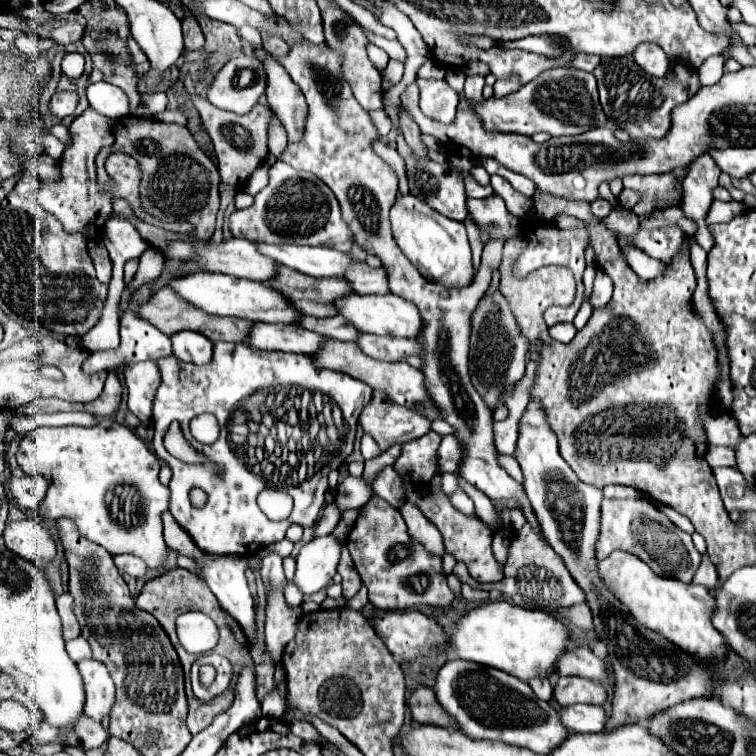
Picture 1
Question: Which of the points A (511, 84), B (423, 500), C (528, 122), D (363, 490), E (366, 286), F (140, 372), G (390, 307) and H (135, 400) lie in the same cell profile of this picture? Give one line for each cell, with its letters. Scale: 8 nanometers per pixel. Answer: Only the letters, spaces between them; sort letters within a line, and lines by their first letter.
A
B
C
D
E
F H
G

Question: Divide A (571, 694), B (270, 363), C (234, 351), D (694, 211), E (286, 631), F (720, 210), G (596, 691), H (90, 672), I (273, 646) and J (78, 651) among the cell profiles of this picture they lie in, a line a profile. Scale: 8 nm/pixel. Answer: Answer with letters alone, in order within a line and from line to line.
A G
B C
D
E I
F
H
J

